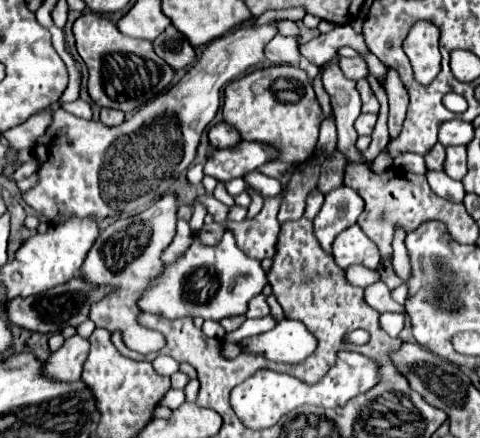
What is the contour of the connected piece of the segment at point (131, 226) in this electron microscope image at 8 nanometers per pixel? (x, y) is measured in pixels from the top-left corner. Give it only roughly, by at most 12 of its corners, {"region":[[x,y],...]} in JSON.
{"region":[[176,198],[116,220],[80,268],[112,288],[90,320],[140,354],[166,344],[136,322],[136,300],[162,272]]}

